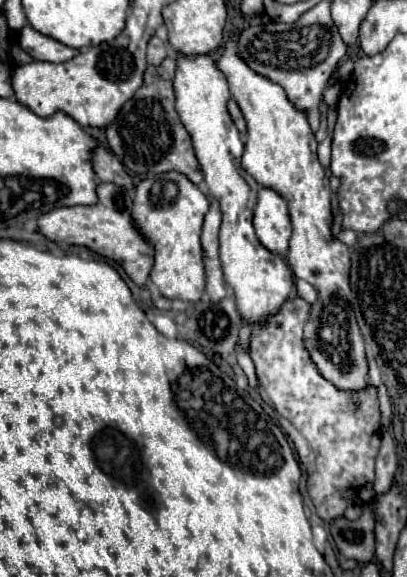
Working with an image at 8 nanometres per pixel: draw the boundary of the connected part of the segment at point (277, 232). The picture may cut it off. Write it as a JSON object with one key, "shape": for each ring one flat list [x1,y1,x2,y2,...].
{"shape":[[260,188,254,208,254,230,258,240,272,252,286,256,292,234,286,200,274,188]]}

